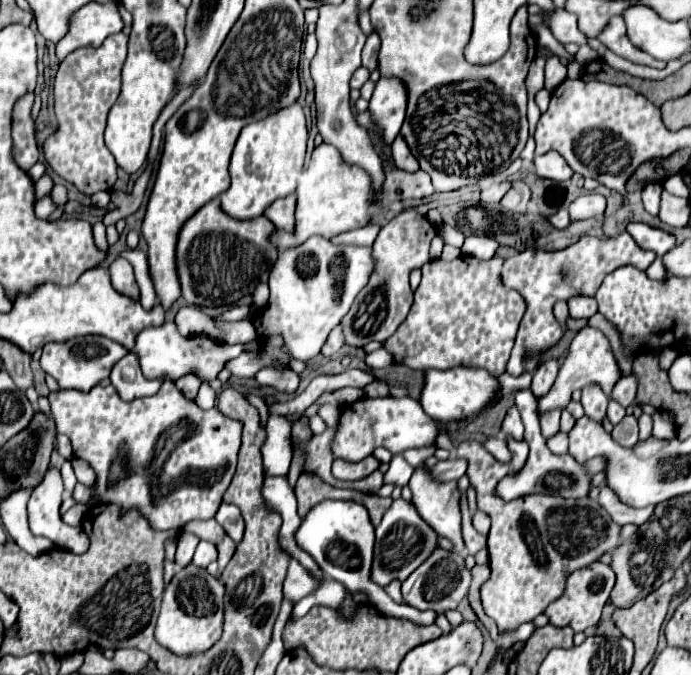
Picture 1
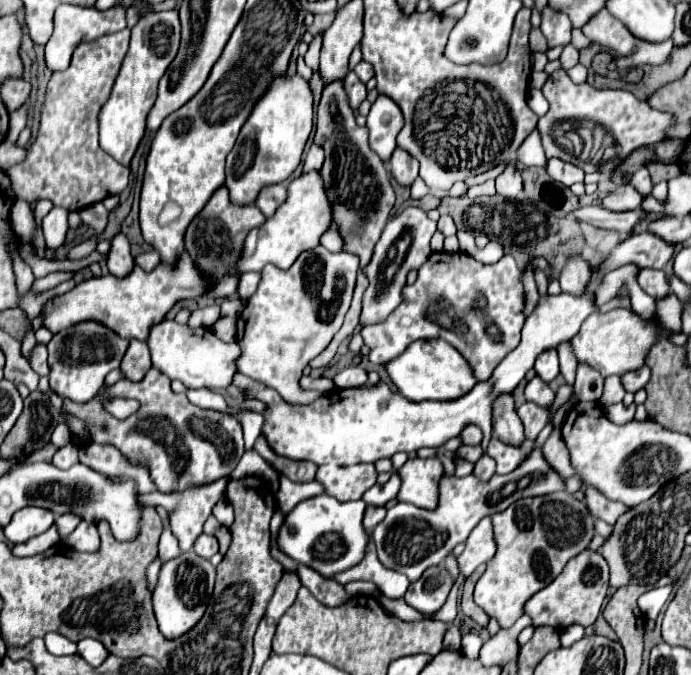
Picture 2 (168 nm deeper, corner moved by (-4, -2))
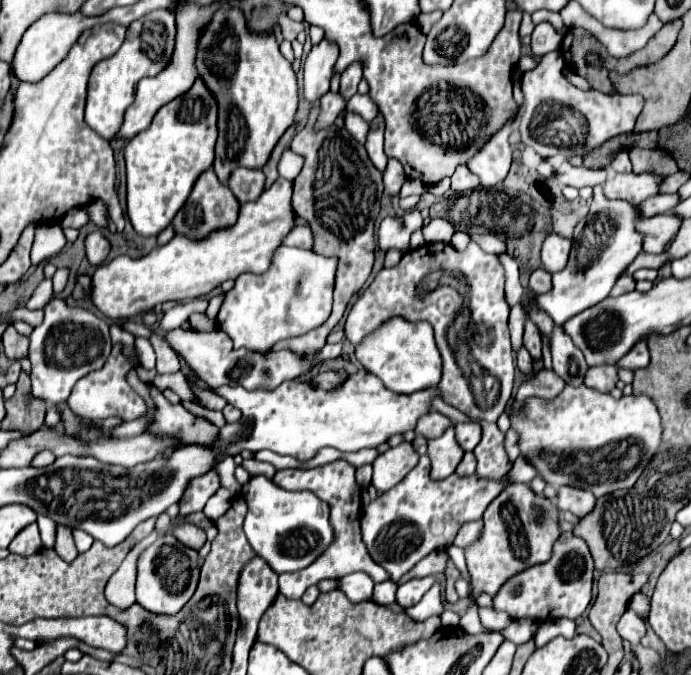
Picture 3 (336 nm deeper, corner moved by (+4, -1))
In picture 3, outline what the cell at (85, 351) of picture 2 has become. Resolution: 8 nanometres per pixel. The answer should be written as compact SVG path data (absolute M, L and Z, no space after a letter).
M53 298L43 310L43 324L29 336L29 360L33 366L31 392L35 398L43 398L49 406L59 406L67 402L77 380L93 370L99 370L107 362L113 342L109 336L109 324L85 308L67 306L63 298Z

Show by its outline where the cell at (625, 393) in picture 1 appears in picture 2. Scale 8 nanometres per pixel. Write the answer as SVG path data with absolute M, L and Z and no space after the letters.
M643 365L643 367L639 367L639 369L631 371L631 373L625 373L621 379L623 379L625 389L627 389L629 393L635 393L635 391L639 391L641 387L645 387L645 383L649 381L649 375L651 375L649 367Z

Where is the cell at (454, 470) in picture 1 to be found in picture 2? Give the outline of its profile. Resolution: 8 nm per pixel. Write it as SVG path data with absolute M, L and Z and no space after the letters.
M461 445L457 455L461 455L463 459L467 459L471 463L475 463L483 455L483 447L481 445Z

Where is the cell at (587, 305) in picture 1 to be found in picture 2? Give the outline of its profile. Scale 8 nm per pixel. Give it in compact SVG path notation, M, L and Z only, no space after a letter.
M569 255L565 261L561 273L559 273L559 283L561 289L571 293L571 295L581 295L583 287L587 285L589 279L589 265L581 255Z

